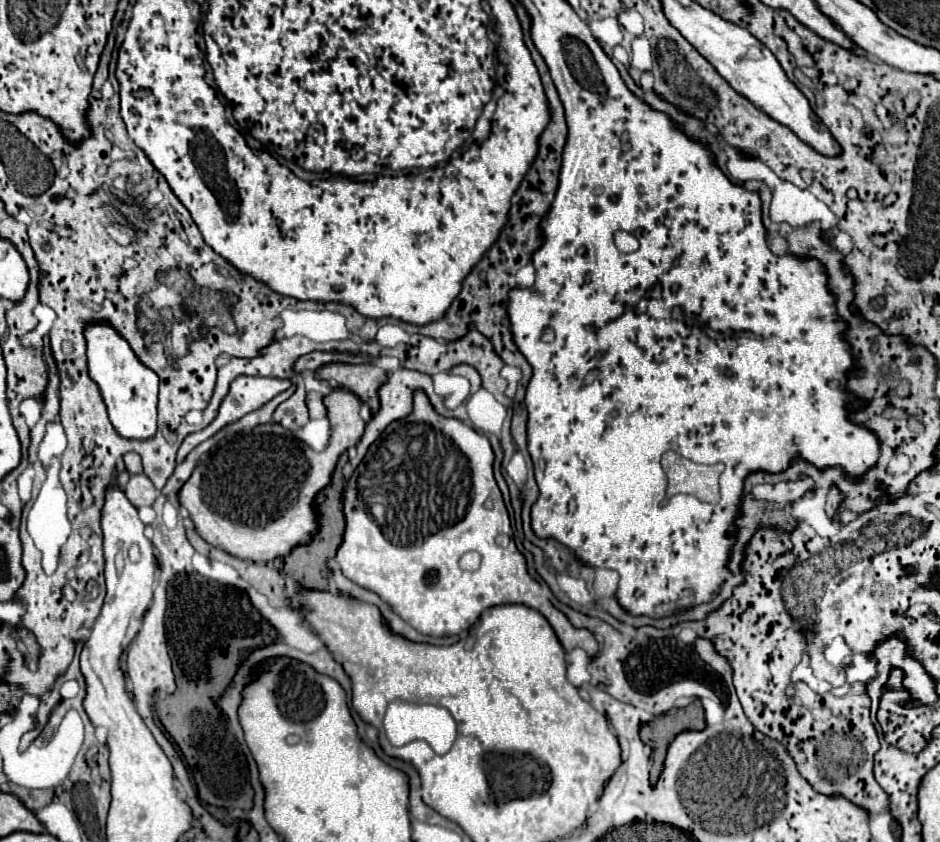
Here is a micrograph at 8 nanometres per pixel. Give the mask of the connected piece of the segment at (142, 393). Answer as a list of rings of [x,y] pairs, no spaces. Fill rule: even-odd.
[[[107,321],[89,323],[83,333],[87,341],[89,377],[99,385],[113,427],[119,431],[119,435],[129,439],[153,437],[157,429],[157,385],[159,385],[159,377],[155,375],[155,371],[151,371],[137,359],[129,343]]]

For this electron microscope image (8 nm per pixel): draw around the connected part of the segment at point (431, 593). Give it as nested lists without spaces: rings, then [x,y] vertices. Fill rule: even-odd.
[[[417,389],[413,395],[411,415],[387,425],[383,435],[371,443],[367,455],[347,481],[343,491],[345,533],[343,543],[335,553],[335,563],[341,567],[345,577],[369,591],[375,591],[397,615],[421,633],[433,637],[457,635],[469,629],[483,609],[505,603],[521,603],[539,611],[551,623],[565,651],[581,647],[589,653],[589,657],[593,657],[599,651],[599,643],[593,633],[573,627],[569,619],[543,597],[541,585],[529,575],[527,561],[513,541],[509,513],[493,477],[493,461],[495,455],[491,443],[483,433],[459,419],[439,415],[435,407],[431,407],[427,395]],[[465,551],[477,551],[481,555],[481,567],[473,573],[461,571],[457,565]]]

